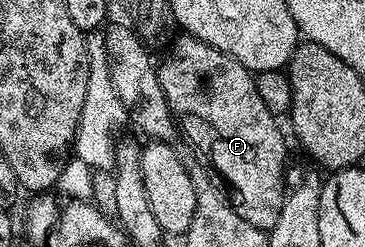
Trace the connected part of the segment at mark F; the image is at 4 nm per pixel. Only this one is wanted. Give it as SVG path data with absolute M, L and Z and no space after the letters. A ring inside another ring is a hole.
M180 34L173 42L168 57L159 61L158 71L166 102L173 116L178 118L183 139L188 139L197 148L193 149L230 189L232 207L236 212L242 214L242 218L246 218L246 222L250 222L255 228L271 229L278 220L285 200L284 159L288 156L288 148L284 145L284 136L280 133L263 94L256 89L257 77L232 56L227 56L222 50L187 34Z

